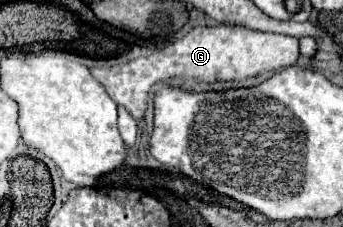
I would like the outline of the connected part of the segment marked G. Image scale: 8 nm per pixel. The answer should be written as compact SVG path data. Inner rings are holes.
M215 25L215 27L195 27L191 29L183 39L177 39L175 43L167 45L165 49L149 55L149 57L139 57L131 63L125 65L117 65L117 67L109 67L109 69L93 69L93 75L101 81L101 85L107 89L107 93L111 95L111 99L115 103L121 103L129 109L129 113L139 119L143 117L145 111L145 101L147 101L147 93L151 89L153 83L157 81L167 81L167 79L181 79L181 86L187 91L199 93L209 91L226 91L232 89L233 80L245 79L245 77L253 77L259 73L269 73L269 71L277 71L277 69L285 69L295 65L299 59L299 41L295 37L289 35L281 35L281 33L263 33L263 31L253 31L253 29L245 29L241 25ZM190 77L197 77L196 82L190 82Z

